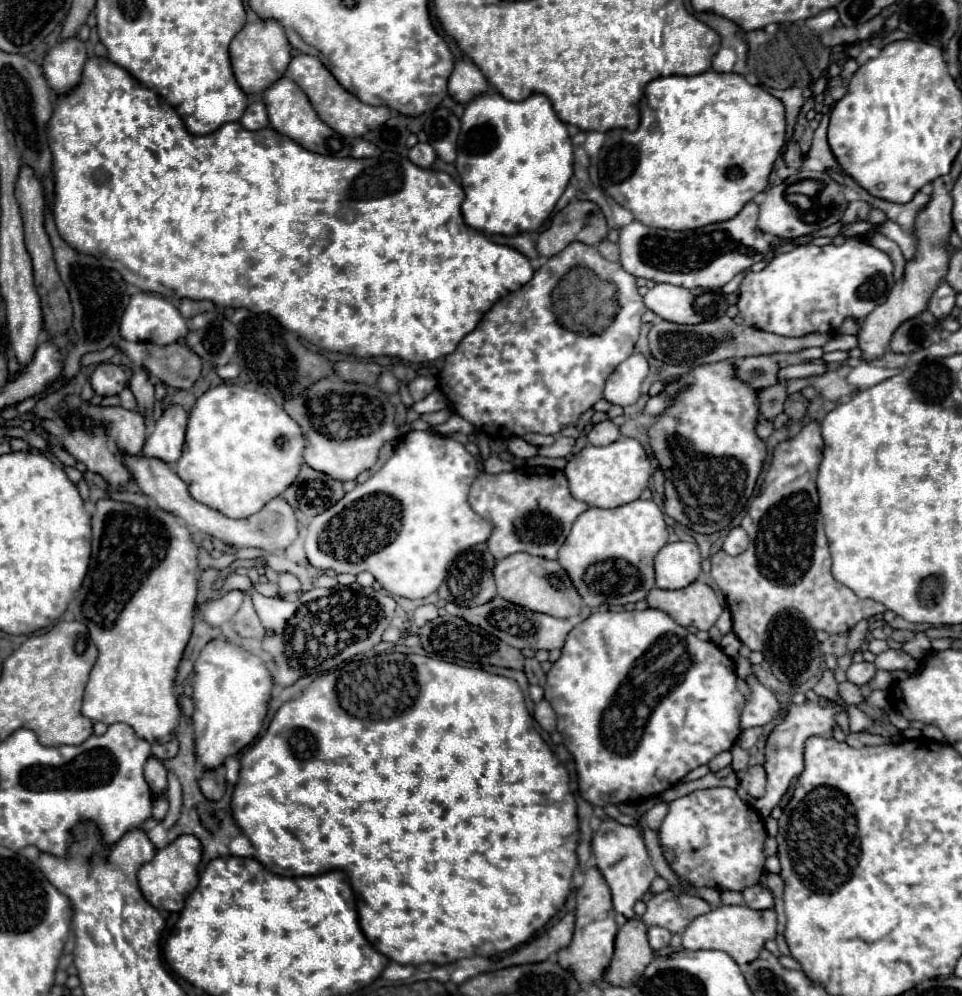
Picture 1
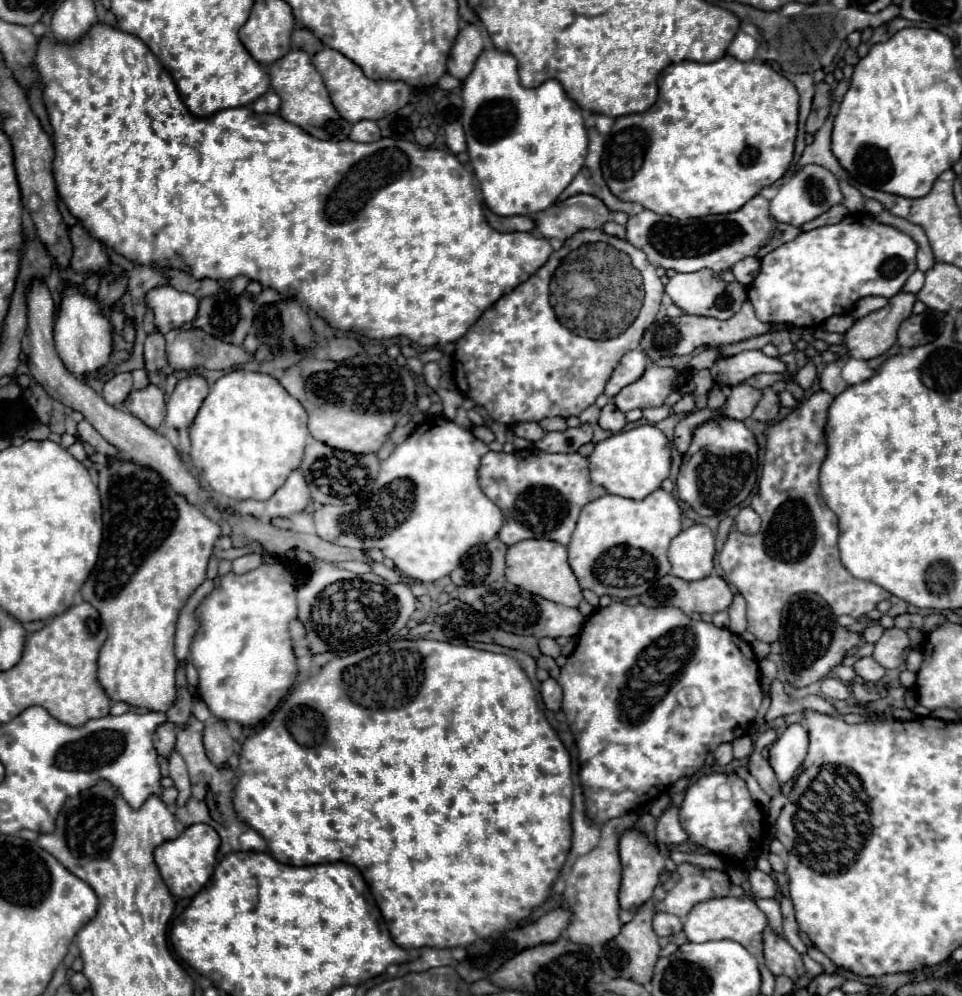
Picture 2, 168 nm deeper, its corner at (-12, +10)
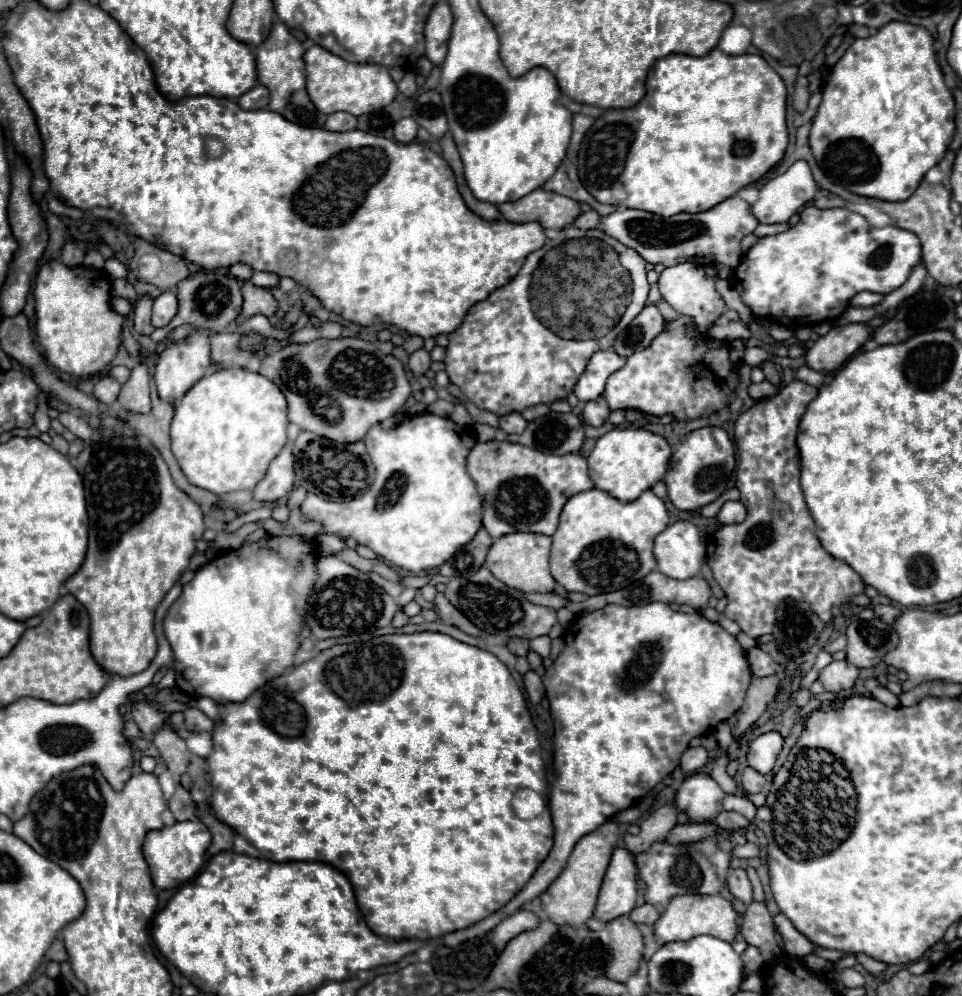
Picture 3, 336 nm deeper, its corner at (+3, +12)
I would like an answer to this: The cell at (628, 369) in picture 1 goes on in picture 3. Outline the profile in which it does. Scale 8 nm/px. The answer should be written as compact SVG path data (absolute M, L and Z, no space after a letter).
M613 348L595 352L587 364L587 370L581 374L577 386L573 388L573 394L581 402L595 400L597 396L603 394L607 378L617 372L625 364L625 358L621 358Z

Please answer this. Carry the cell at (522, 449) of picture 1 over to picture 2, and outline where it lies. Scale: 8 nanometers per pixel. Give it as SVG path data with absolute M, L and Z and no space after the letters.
M520 422L512 430L514 430L516 436L526 438L526 440L532 440L532 442L536 442L536 440L540 440L544 436L544 430L536 422Z

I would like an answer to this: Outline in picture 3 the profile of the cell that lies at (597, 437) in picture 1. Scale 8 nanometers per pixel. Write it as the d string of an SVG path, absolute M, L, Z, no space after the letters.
M603 396L587 402L583 408L583 420L585 420L585 424L591 424L591 426L601 426L609 418L609 414L611 414L611 410L605 404Z

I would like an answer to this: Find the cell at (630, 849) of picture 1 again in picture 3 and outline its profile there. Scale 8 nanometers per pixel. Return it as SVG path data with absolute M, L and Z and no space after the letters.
M615 848L605 880L601 884L595 916L603 922L611 922L617 916L625 916L635 908L637 900L637 864L635 856L627 848Z

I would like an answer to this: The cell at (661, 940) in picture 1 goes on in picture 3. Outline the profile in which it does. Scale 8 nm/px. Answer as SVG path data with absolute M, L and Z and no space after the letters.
M643 904L639 908L633 908L629 918L637 924L655 924L659 920L659 912L651 904Z

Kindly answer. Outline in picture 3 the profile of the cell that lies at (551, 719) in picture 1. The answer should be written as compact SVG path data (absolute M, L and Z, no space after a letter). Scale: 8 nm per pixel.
M529 670L525 676L525 690L527 690L527 696L529 696L529 702L531 704L539 704L541 698L545 696L545 686L543 686L543 680L539 674L535 674L533 670Z

